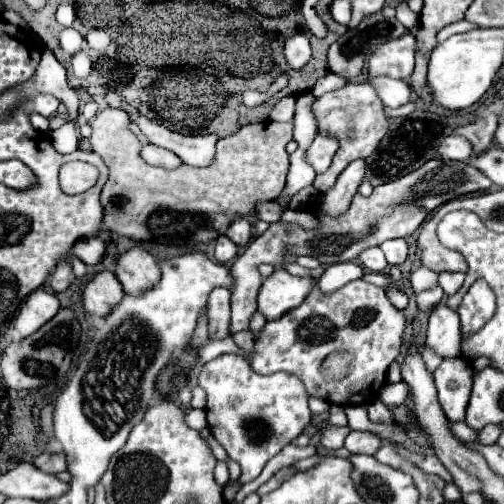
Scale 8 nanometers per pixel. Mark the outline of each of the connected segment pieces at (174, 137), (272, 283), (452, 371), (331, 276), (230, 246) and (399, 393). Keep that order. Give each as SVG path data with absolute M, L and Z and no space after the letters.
M146 117L138 119L138 127L142 129L142 133L148 137L148 141L152 145L170 149L186 165L206 167L214 159L214 147L216 147L218 137L214 137L212 133L206 133L206 135L182 135L182 133L170 131L170 129L162 127L162 125L146 123Z
M284 269L274 271L260 287L258 311L268 319L276 321L290 309L296 309L310 293L314 279L294 277Z
M462 357L442 361L440 367L434 371L438 401L452 423L464 421L466 417L466 405L472 391L472 377L472 365Z
M334 263L320 277L320 289L324 293L336 291L354 279L362 279L364 269L358 263Z
M220 235L216 239L216 247L214 247L214 261L226 265L226 263L234 261L236 255L238 255L238 247L226 235Z
M404 381L394 383L394 385L384 385L382 391L380 391L380 401L384 405L388 405L388 407L398 407L398 405L402 405L406 401L408 391L410 389L408 389L408 385Z

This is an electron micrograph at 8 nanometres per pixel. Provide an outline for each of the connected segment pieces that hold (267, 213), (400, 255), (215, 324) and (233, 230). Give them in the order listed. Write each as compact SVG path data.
M266 201L266 203L258 205L258 217L260 217L262 221L266 221L266 223L278 221L280 215L282 215L282 209L280 209L274 201Z
M390 239L390 241L384 241L380 245L380 249L384 251L386 255L386 261L388 265L402 265L408 257L408 245L404 239Z
M214 289L208 299L208 323L210 323L210 339L226 339L230 337L230 291Z
M240 219L236 223L232 223L226 231L226 235L238 245L238 247L246 247L252 239L252 225L246 219Z

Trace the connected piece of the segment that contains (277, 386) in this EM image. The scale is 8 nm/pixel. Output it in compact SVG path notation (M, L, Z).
M220 355L208 361L198 375L198 385L208 393L206 403L208 429L214 435L214 439L226 449L228 457L240 465L242 475L238 477L238 481L242 485L256 479L262 467L268 463L268 459L272 459L276 453L280 453L282 447L292 443L310 423L308 393L298 377L290 373L274 373L266 377L258 375L254 373L254 369L250 369L250 363L238 355Z

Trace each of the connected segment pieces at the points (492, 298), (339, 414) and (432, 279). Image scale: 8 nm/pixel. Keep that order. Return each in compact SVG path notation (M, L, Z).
M478 279L466 293L462 305L458 307L462 335L482 329L496 311L496 296L486 281Z
M332 405L330 407L330 419L328 425L346 425L346 413L342 405Z
M418 267L418 269L414 269L412 275L410 275L410 283L412 283L414 293L432 289L432 287L438 285L438 273L434 273L434 271L426 269L426 267Z

